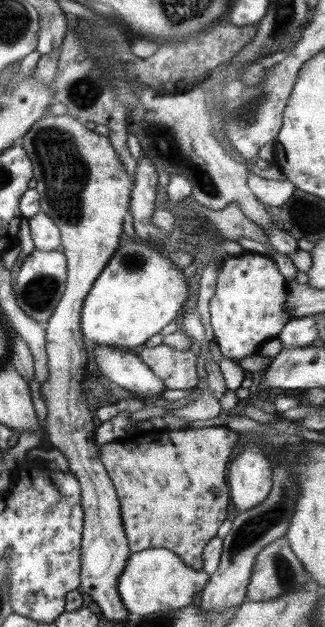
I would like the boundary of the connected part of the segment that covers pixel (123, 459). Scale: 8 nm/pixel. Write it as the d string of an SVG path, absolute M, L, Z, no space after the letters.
M225 426L205 427L163 433L137 433L129 441L113 441L99 449L99 461L109 475L121 507L123 529L131 552L149 548L165 548L175 552L187 567L203 570L203 548L217 535L219 526L226 520L230 487L227 481L227 463L233 455L238 435Z

